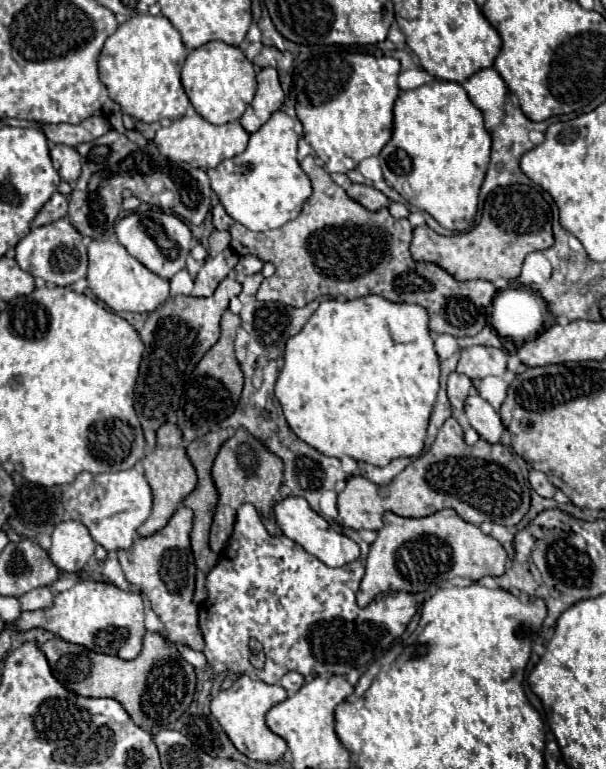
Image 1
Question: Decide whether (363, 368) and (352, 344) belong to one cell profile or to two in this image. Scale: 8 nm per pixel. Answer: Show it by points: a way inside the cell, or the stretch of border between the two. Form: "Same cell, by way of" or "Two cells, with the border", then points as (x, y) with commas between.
Same cell, by way of (352, 359)

